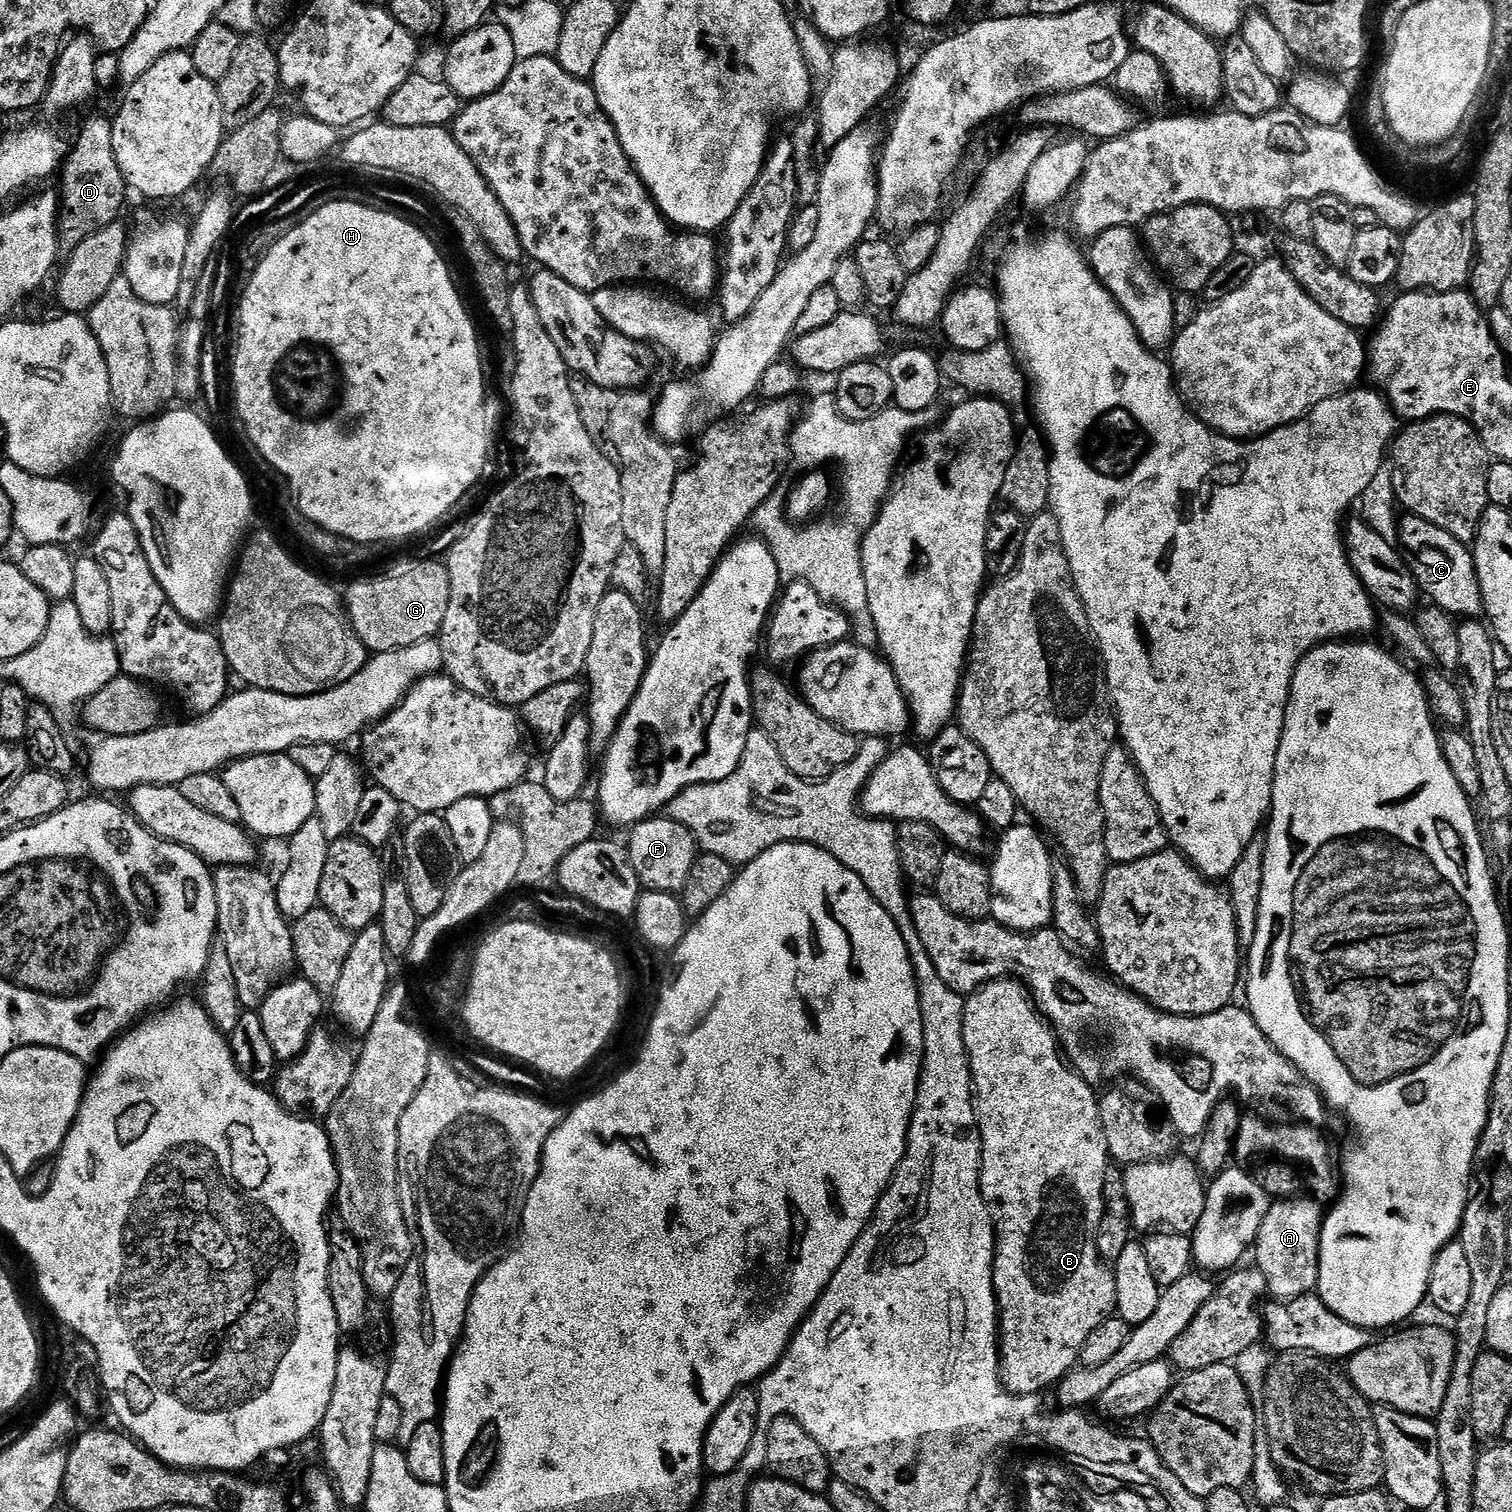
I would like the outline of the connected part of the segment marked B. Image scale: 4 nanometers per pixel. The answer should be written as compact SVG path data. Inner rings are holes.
M1005 978L1002 980L992 980L990 983L981 986L974 993L971 993L964 1002L964 1041L966 1042L966 1050L968 1051L968 1061L970 1062L970 1070L972 1071L972 1086L974 1089L974 1103L976 1106L976 1119L980 1125L980 1193L984 1196L984 1202L988 1206L989 1212L992 1214L992 1222L996 1226L996 1261L992 1267L992 1281L994 1282L994 1290L996 1291L996 1306L998 1309L998 1343L1000 1346L1000 1383L1004 1385L1007 1392L1013 1392L1016 1396L1039 1396L1046 1393L1048 1388L1060 1383L1064 1379L1066 1373L1077 1367L1080 1359L1080 1351L1086 1344L1086 1340L1098 1329L1102 1323L1106 1322L1109 1317L1116 1311L1116 1274L1115 1271L1105 1261L1101 1260L1098 1250L1096 1249L1096 1231L1102 1222L1102 1218L1106 1214L1106 1205L1104 1202L1104 1175L1110 1166L1110 1157L1108 1155L1108 1143L1102 1131L1102 1122L1100 1121L1100 1102L1098 1092L1093 1085L1087 1084L1080 1077L1080 1073L1076 1072L1068 1063L1067 1059L1062 1055L1062 1049L1056 1039L1056 1034L1052 1030L1052 1025L1040 1015L1035 1004L1030 999L1030 993L1015 978Z

